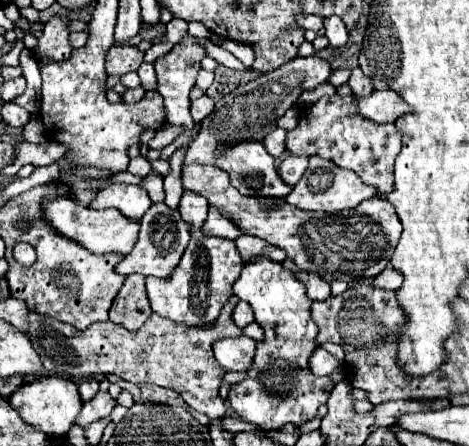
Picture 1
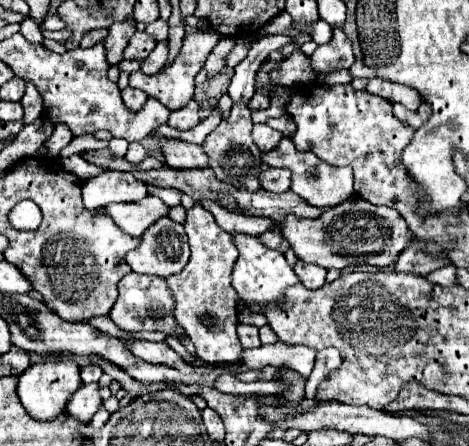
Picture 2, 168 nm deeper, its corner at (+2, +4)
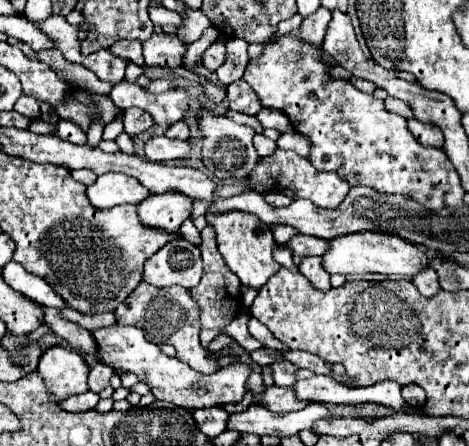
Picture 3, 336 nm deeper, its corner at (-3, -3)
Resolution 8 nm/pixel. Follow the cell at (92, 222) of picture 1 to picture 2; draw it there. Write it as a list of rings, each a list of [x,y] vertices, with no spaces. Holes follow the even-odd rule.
[[[146,196],[138,202],[108,204],[98,212],[108,214],[122,232],[130,234],[132,238],[140,238],[150,224],[168,214],[168,206],[156,196]]]

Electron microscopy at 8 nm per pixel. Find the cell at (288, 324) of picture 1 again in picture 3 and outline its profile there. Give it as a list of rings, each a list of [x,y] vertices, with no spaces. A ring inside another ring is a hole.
[[[225,211],[225,215],[209,215],[205,213],[207,225],[215,229],[217,235],[217,247],[227,263],[227,267],[241,279],[243,285],[259,289],[267,283],[271,275],[275,275],[281,265],[273,259],[273,247],[275,239],[271,235],[271,227],[261,223],[255,215],[249,215],[245,211]]]

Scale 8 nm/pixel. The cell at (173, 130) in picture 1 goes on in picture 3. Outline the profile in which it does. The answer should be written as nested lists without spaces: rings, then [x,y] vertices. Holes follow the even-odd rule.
[[[177,121],[177,123],[173,123],[173,125],[165,131],[165,137],[187,141],[187,139],[189,139],[189,127],[187,127],[183,121]]]

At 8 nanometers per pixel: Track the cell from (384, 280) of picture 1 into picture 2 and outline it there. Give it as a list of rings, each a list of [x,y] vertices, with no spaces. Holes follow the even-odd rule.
[[[408,244],[408,248],[404,248],[404,252],[400,252],[396,264],[394,264],[394,272],[404,272],[404,274],[418,274],[418,276],[428,276],[430,272],[434,272],[436,268],[450,264],[450,260],[446,258],[438,258],[434,260],[432,256],[424,254],[422,248],[418,244]]]

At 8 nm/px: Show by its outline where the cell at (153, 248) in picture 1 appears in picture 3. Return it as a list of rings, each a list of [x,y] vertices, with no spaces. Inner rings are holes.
[[[175,239],[145,261],[143,281],[155,287],[183,285],[185,289],[193,289],[201,281],[201,273],[199,249],[187,239]]]

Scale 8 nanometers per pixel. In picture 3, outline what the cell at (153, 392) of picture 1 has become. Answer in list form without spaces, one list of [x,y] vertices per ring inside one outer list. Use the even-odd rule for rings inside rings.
[[[41,307],[43,309],[43,315],[45,315],[45,325],[57,333],[61,339],[65,339],[73,349],[81,351],[81,353],[91,353],[91,355],[97,355],[97,347],[95,347],[95,341],[91,337],[91,333],[87,329],[83,329],[81,325],[65,319],[59,309],[53,309],[53,307]]]

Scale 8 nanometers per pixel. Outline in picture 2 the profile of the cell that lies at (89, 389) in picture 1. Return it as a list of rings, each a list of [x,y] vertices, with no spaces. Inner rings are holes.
[[[88,364],[82,368],[82,382],[84,384],[92,384],[92,382],[98,382],[100,376],[102,376],[102,368],[98,364]]]

